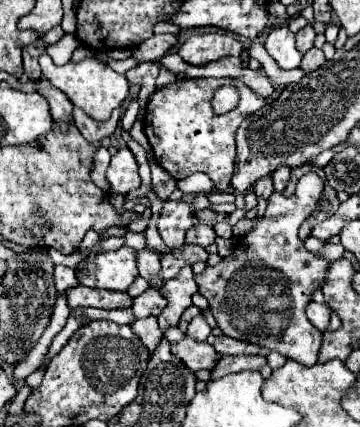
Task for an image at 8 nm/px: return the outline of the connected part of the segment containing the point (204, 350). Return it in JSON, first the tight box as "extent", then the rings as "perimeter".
{"extent":[172,337,218,373],"perimeter":[[[186,337],[180,343],[174,343],[172,353],[176,357],[180,357],[184,361],[184,365],[190,367],[194,373],[200,369],[212,371],[212,367],[216,367],[216,363],[218,363],[218,359],[216,359],[218,353],[210,343],[196,343],[190,337]]]}

